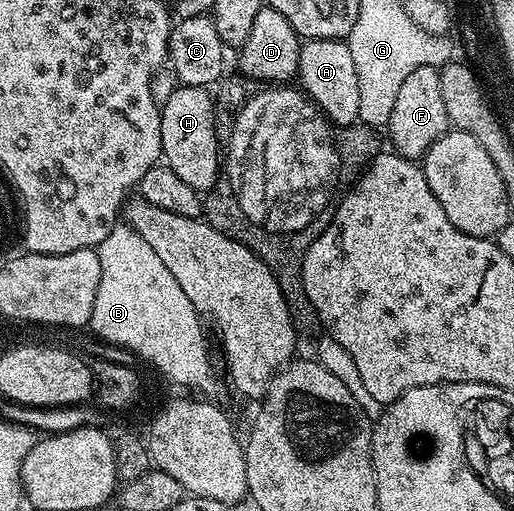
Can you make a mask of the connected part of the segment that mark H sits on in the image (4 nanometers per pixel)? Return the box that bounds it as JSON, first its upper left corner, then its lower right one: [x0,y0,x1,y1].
[160,86,222,194]

